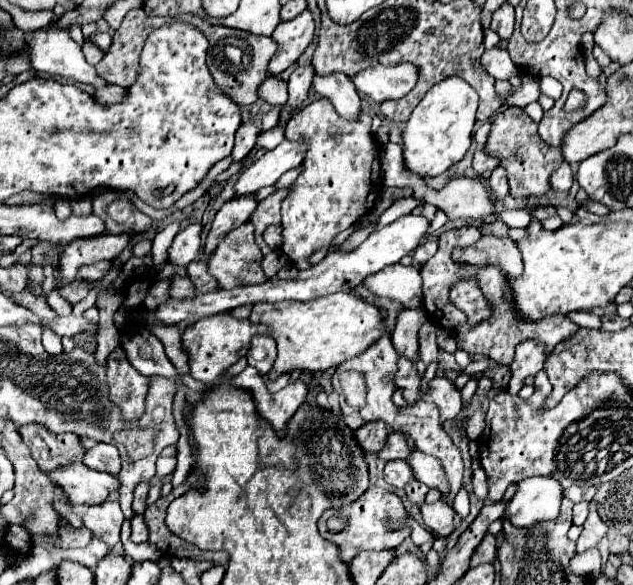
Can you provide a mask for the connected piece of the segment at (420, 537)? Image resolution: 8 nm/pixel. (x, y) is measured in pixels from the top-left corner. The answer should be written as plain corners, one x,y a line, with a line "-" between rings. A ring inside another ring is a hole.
409,516
409,519
407,520
407,524
411,528
411,534
410,537
415,543
415,545
420,546
427,542
433,542
434,537
429,533
425,527
420,525
417,521
415,521
411,516

